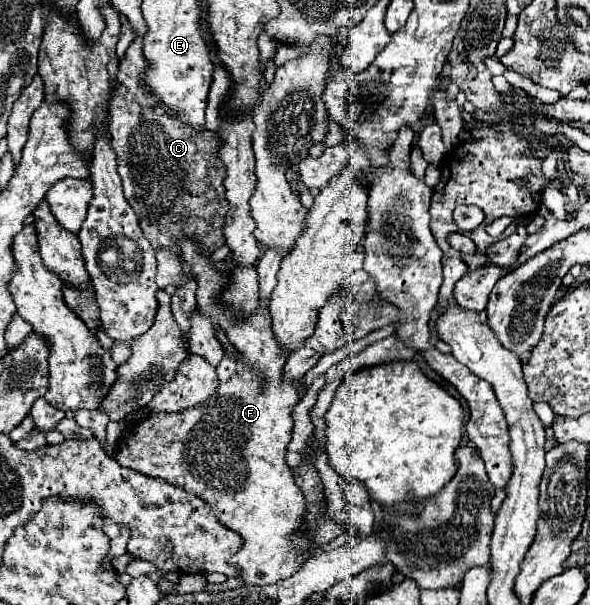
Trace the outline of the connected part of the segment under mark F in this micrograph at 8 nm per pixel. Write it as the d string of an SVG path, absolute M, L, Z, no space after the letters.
M184 240L180 244L184 260L190 264L192 272L196 274L198 282L198 310L202 310L208 318L218 318L222 322L222 328L226 330L228 340L238 350L238 358L224 356L220 366L216 368L220 386L216 394L206 400L204 406L198 408L186 408L178 414L164 414L156 412L150 414L146 420L132 426L118 444L116 460L140 474L160 478L168 484L180 486L186 492L202 498L214 516L230 530L240 534L242 548L230 558L230 566L238 568L238 578L244 586L262 586L262 584L274 584L278 580L284 580L300 570L300 566L308 560L308 556L298 554L294 546L290 544L290 534L296 532L306 516L306 502L302 490L294 482L292 468L284 462L286 444L292 438L292 410L300 402L298 388L302 382L284 382L282 368L284 368L284 354L280 350L280 344L276 342L272 334L272 320L268 310L258 306L258 312L250 318L232 318L232 312L218 304L216 292L224 288L226 274L212 268L208 264L208 256L202 256L200 250L194 246L192 240Z

